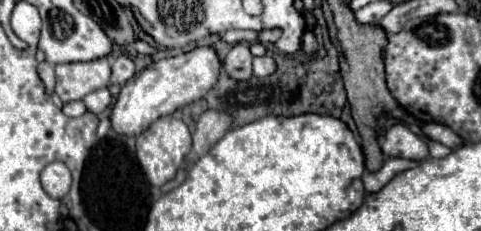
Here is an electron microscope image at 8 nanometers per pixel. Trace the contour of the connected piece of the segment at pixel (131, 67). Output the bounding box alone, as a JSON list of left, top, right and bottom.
[111,55,135,87]

